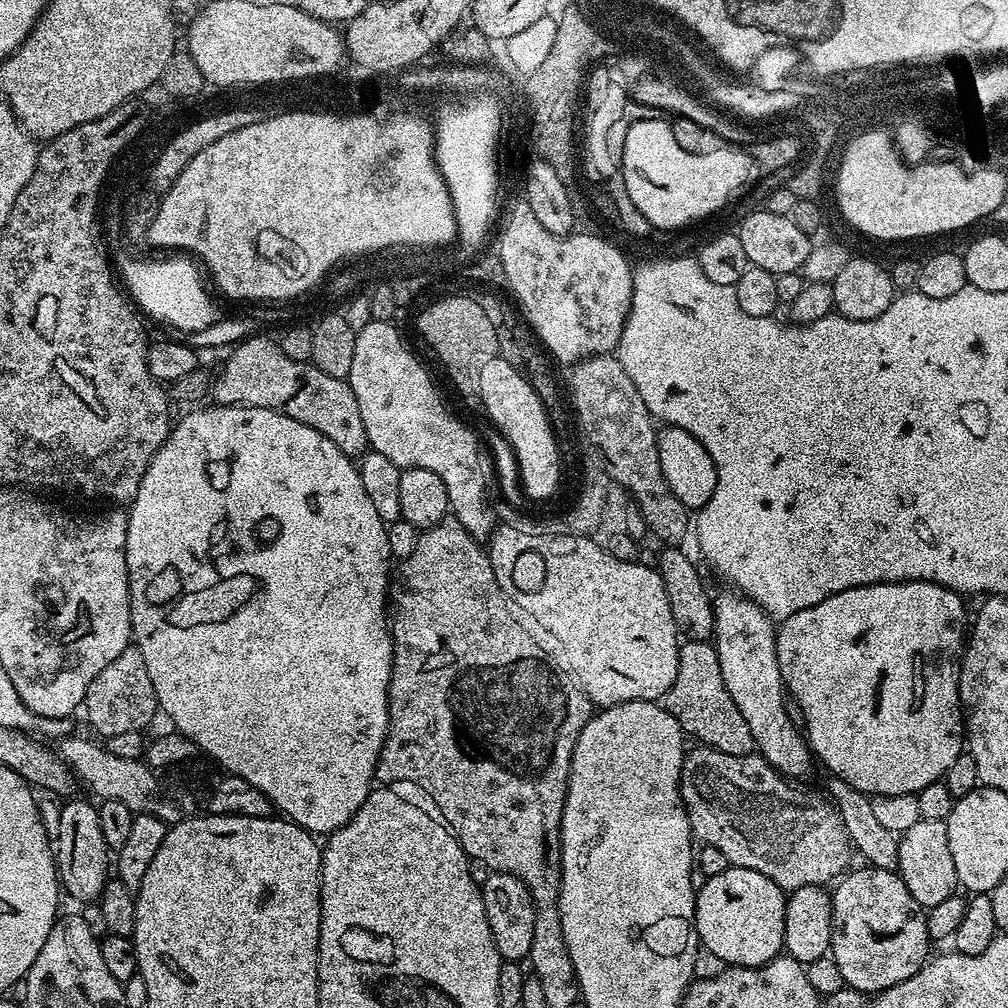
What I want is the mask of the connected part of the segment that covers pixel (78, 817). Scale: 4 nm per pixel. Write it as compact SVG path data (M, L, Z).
M69 799L68 805L60 812L56 820L56 832L54 828L54 855L56 857L56 874L60 878L61 889L68 892L79 902L99 901L105 884L110 879L110 853L106 846L106 838L102 838L102 825L98 822L99 807L91 799Z

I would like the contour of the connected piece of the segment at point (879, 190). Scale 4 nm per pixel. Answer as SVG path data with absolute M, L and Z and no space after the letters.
M864 148L851 152L846 170L835 173L834 179L841 187L842 204L839 214L845 216L854 227L876 240L916 240L919 236L936 236L939 232L952 232L955 228L964 228L983 216L991 217L1002 202L1005 173L998 171L995 175L983 172L974 178L959 176L956 168L916 168L905 170L899 162L884 158L881 164L874 160Z

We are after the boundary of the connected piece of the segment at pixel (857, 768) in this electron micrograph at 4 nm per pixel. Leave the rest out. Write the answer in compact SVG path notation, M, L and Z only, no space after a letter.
M903 580L893 584L871 584L842 590L790 618L779 621L776 629L776 653L778 670L787 695L802 706L806 725L808 747L829 769L831 775L850 782L859 792L872 796L882 794L915 794L926 786L937 783L945 772L950 770L954 758L962 754L966 744L966 717L960 702L960 661L964 655L966 643L966 620L964 624L965 597L941 584L925 580Z

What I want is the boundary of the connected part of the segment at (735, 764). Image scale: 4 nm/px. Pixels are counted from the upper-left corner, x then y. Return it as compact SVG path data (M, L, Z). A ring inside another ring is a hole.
M696 746L693 752L691 749L685 755L680 771L680 797L693 837L700 844L718 846L718 850L726 854L731 867L766 874L766 878L783 888L785 893L802 886L831 885L849 867L848 859L854 856L852 842L848 839L848 831L835 803L829 802L823 795L820 797L816 792L807 792L792 784L795 783L775 772L759 754L735 756L703 746Z

